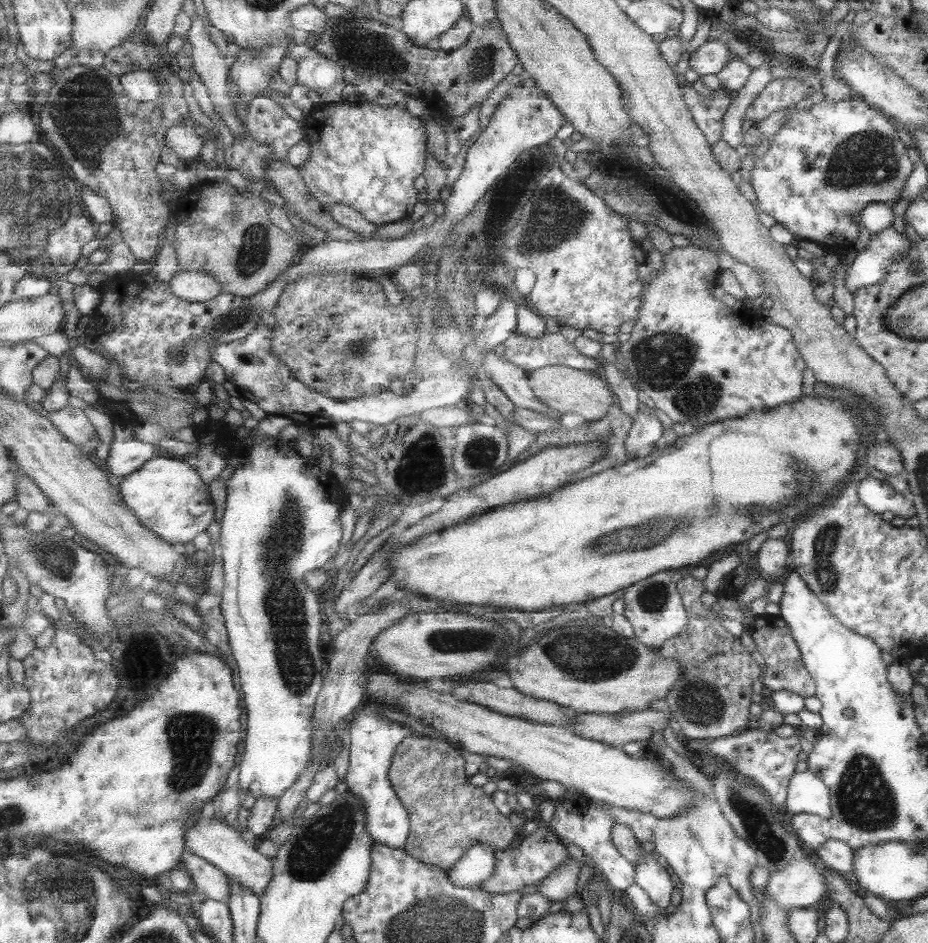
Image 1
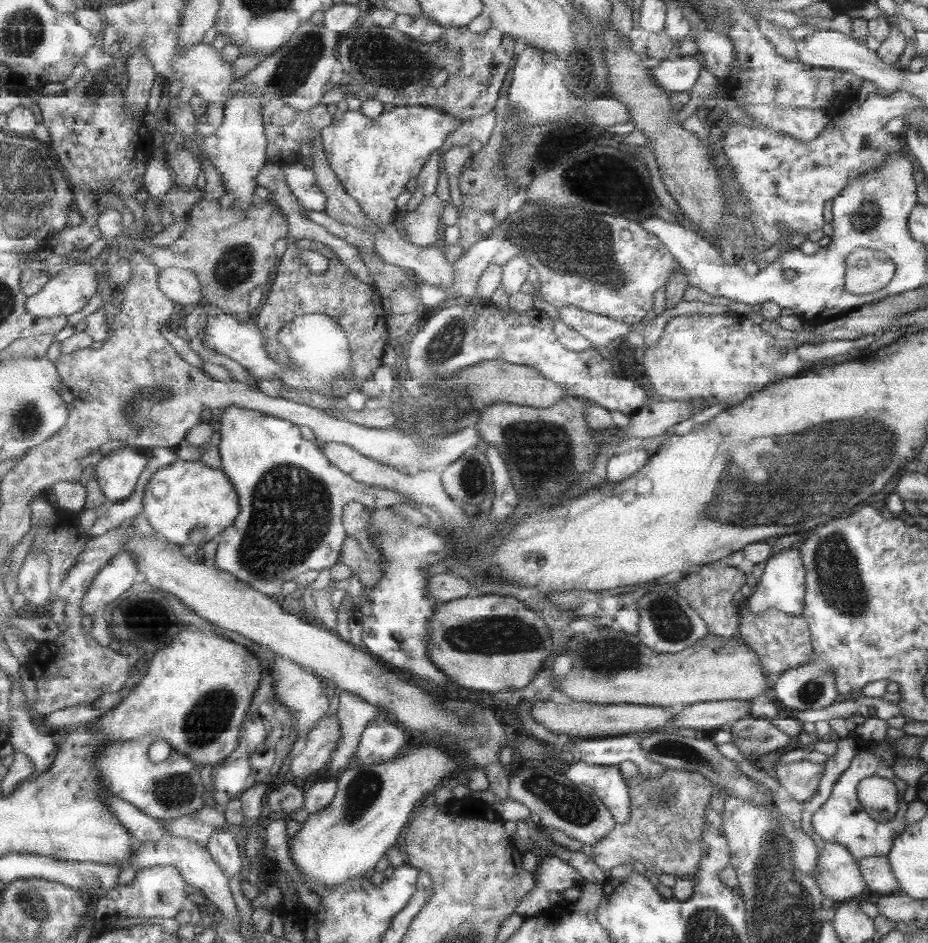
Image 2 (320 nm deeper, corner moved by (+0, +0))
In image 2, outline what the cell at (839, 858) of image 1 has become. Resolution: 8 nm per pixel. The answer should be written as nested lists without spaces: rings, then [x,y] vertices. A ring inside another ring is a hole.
[[[868,856],[857,859],[856,863],[864,883],[871,892],[885,895],[896,893],[898,884],[885,857]]]

